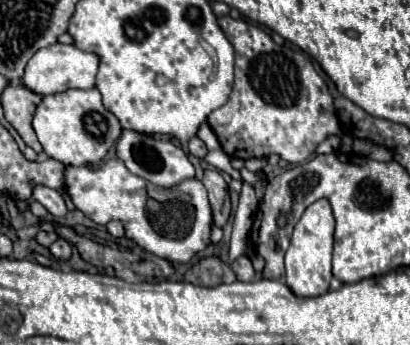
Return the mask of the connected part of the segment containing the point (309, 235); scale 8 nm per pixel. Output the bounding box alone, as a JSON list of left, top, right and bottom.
[285,199,335,297]

